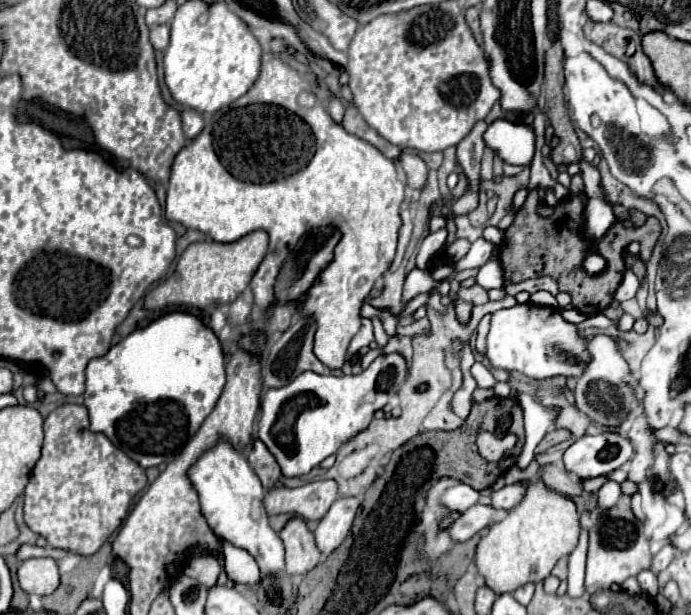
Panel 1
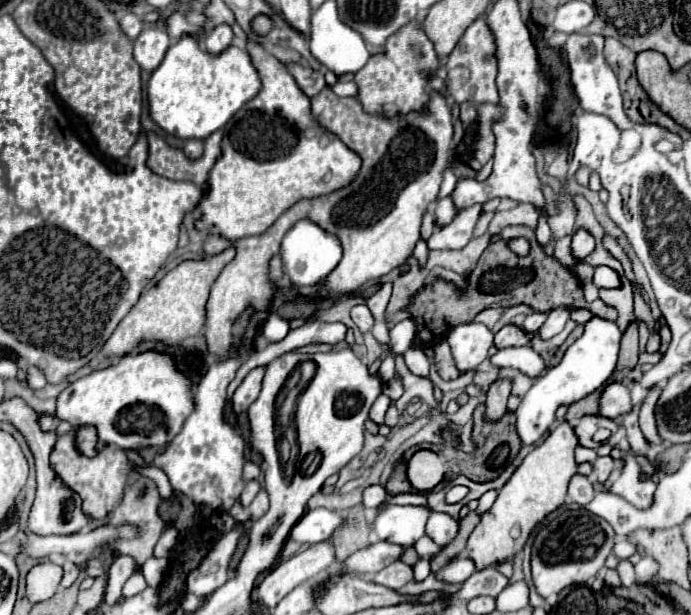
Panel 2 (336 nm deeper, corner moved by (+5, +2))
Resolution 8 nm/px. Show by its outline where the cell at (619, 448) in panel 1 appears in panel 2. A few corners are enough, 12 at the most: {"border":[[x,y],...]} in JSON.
{"border":[[583,416],[575,424],[579,444],[597,448],[593,434],[599,428],[617,432],[617,424],[603,416]]}

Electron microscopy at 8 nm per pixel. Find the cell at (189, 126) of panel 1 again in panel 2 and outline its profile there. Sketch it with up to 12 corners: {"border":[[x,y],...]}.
{"border":[[199,138],[185,142],[183,152],[189,158],[199,158],[203,142]]}

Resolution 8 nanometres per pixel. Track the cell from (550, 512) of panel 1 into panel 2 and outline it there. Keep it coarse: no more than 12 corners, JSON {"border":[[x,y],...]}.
{"border":[[561,422],[471,532],[477,570],[513,560],[567,496],[577,436]]}

